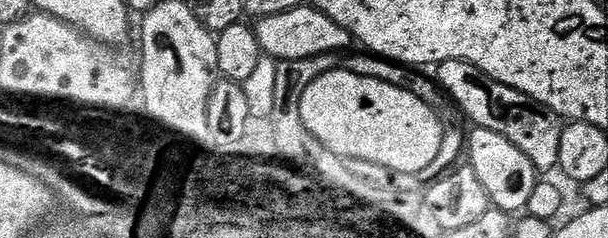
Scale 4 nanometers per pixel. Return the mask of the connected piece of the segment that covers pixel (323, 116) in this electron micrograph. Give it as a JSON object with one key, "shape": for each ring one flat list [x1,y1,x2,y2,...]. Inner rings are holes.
{"shape":[[353,69,345,70,323,73,307,85,298,105,302,125,343,161,358,159,392,174,420,176,421,171,427,170,441,155,441,146,445,143,442,116,436,115,423,100,407,89,375,77,359,76]]}

